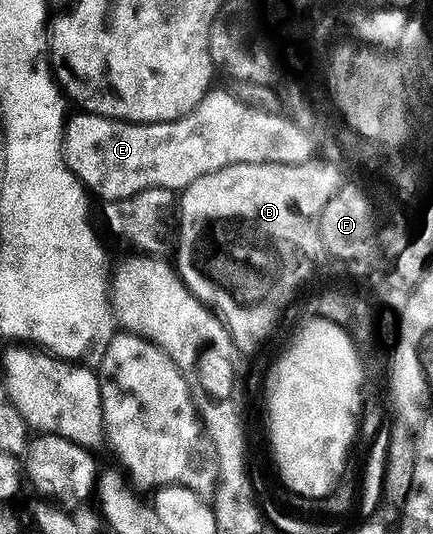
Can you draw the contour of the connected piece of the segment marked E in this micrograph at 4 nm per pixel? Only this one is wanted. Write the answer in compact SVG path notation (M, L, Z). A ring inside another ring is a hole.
M217 91L208 92L206 97L202 99L202 102L193 111L186 115L186 117L179 118L178 121L173 122L139 125L135 122L116 121L113 118L97 117L95 114L84 111L78 112L78 114L78 117L74 121L72 118L65 126L65 162L71 167L71 171L76 177L85 184L85 188L89 190L90 194L94 198L102 197L102 202L105 203L131 199L143 191L151 191L152 189L183 191L187 187L191 187L191 183L195 183L195 179L199 179L203 175L211 175L215 171L223 171L232 165L302 165L303 163L314 160L317 153L317 145L311 139L311 135L307 135L307 131L299 128L288 116L253 110L246 103L241 102L233 91L227 91L227 93L217 93Z

